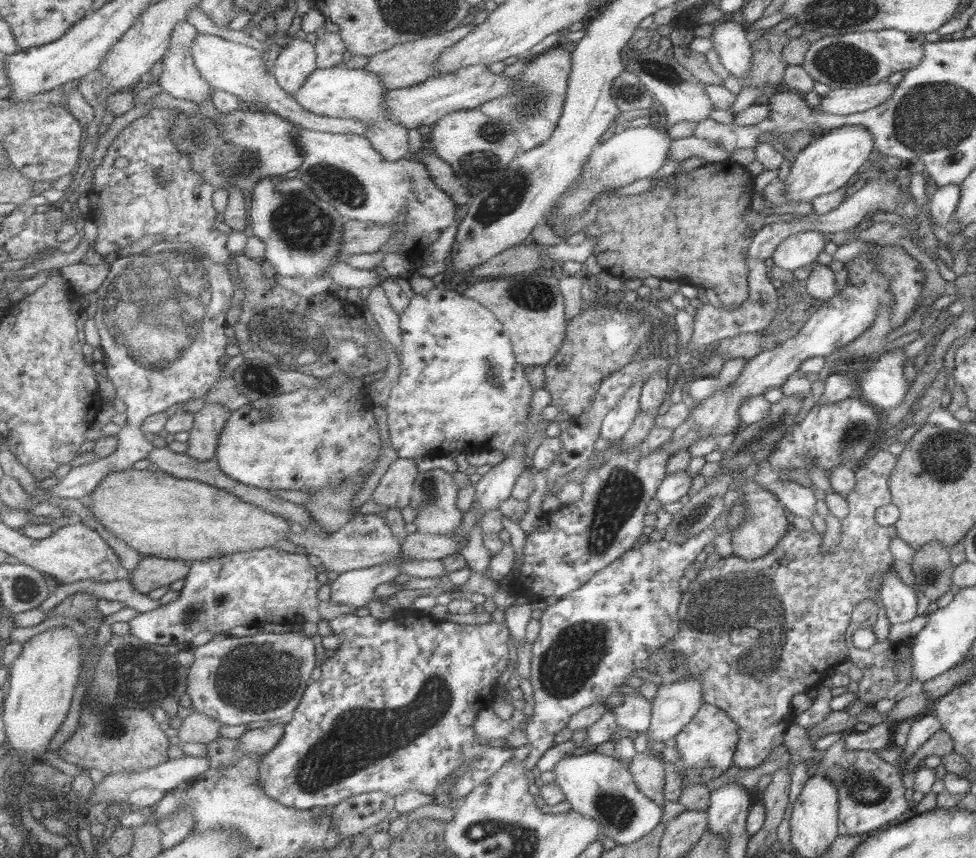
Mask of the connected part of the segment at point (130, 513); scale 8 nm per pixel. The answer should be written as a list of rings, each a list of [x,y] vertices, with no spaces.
[[[149,468],[143,470],[127,469],[125,471],[113,471],[109,473],[109,475],[99,483],[96,491],[93,492],[93,495],[90,497],[90,501],[84,505],[93,513],[93,516],[95,516],[96,520],[105,529],[109,530],[114,536],[120,538],[127,545],[131,546],[131,548],[138,551],[141,556],[160,556],[161,558],[181,560],[197,560],[207,557],[214,559],[215,557],[221,557],[223,555],[232,555],[265,547],[274,547],[277,543],[281,543],[282,546],[288,546],[287,535],[291,533],[287,518],[277,516],[277,514],[273,514],[273,512],[267,512],[264,508],[250,504],[248,501],[243,501],[240,497],[237,497],[227,490],[213,486],[212,484],[207,484],[205,481],[176,477],[161,470],[153,472],[149,470]]]

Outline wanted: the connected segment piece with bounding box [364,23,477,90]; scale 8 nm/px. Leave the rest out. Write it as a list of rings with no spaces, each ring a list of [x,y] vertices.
[[[471,23],[465,24],[445,32],[445,34],[427,37],[421,40],[403,43],[389,49],[388,51],[379,52],[379,54],[370,56],[365,70],[375,72],[377,76],[381,76],[381,82],[389,88],[395,90],[400,88],[413,87],[424,83],[427,79],[437,76],[437,61],[441,59],[441,55],[449,50],[449,47],[456,45],[465,39],[469,33],[473,33],[477,25]]]

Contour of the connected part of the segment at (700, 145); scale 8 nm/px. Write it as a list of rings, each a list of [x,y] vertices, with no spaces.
[[[689,136],[684,138],[673,139],[669,143],[669,155],[667,160],[674,160],[675,162],[681,162],[691,156],[698,156],[703,158],[707,163],[721,162],[730,155],[721,150],[717,144],[705,140],[705,138],[697,138],[697,136]]]

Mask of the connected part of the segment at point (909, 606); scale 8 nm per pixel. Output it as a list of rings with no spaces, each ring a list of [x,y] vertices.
[[[889,571],[879,588],[879,599],[890,624],[907,622],[917,614],[917,591],[905,585],[897,571]]]

